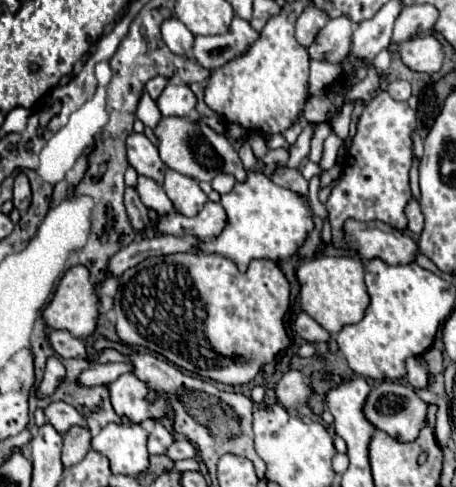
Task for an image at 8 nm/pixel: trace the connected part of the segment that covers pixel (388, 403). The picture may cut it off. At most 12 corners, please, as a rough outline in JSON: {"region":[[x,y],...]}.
{"region":[[382,382],[364,414],[400,442],[414,442],[428,404],[412,386]]}

